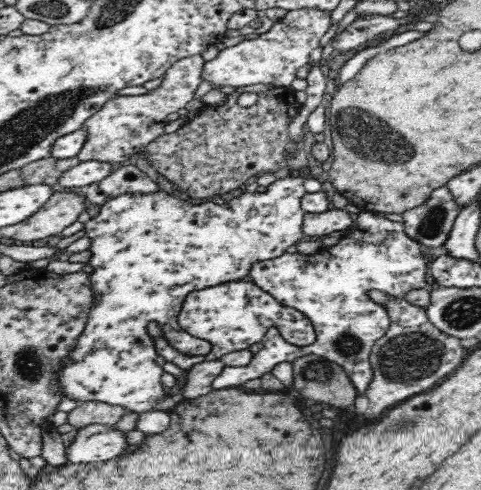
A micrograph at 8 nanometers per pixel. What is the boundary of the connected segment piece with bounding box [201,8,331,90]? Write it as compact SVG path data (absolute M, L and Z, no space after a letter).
M289 10L283 19L275 21L266 34L255 40L227 42L210 61L204 61L201 80L209 82L214 90L224 86L240 88L248 85L272 85L289 88L298 78L298 70L308 62L310 53L320 46L322 37L330 28L329 15L321 10Z

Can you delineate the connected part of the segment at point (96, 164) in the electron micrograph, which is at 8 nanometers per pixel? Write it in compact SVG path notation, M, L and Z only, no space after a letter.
M90 160L86 162L79 162L77 166L74 166L71 170L59 175L58 182L64 187L70 188L70 186L86 187L104 178L108 177L114 172L117 165L109 162L100 162L96 160Z

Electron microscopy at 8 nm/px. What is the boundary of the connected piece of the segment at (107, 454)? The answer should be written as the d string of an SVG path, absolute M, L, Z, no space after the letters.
M94 423L78 429L74 441L67 444L67 464L92 464L98 460L112 460L126 448L124 435L112 427Z

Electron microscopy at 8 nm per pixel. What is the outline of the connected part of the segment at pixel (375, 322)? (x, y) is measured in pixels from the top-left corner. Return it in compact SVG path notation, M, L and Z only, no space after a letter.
M361 211L348 234L333 246L322 247L311 255L284 253L272 260L255 262L247 279L282 305L305 314L315 330L315 341L306 346L293 345L282 339L278 329L270 328L261 338L262 349L252 355L248 366L225 367L214 380L214 389L260 379L272 373L276 364L292 364L298 358L316 354L338 363L358 392L364 393L374 379L370 352L390 328L386 307L369 300L365 292L378 289L393 298L404 299L412 290L424 290L428 286L426 278L431 261L424 253L424 245L406 234L402 222Z

